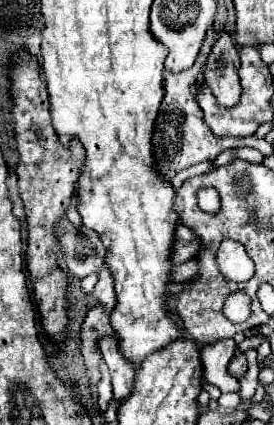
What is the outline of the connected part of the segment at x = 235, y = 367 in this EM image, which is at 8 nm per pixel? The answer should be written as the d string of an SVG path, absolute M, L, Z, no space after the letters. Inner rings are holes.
M245 356L233 358L233 360L229 362L229 366L227 366L227 372L229 372L229 376L241 380L241 378L247 374L247 360L245 360Z

